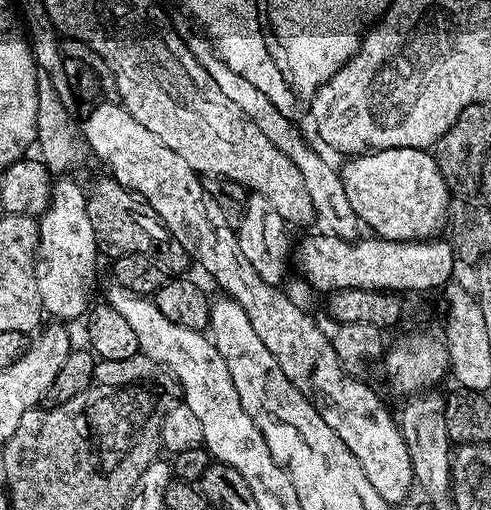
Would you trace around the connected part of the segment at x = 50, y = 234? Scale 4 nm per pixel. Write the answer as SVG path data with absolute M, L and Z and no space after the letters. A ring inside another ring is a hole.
M52 185L48 209L38 217L40 242L36 248L36 282L40 307L47 316L49 313L50 318L64 323L75 317L83 318L93 300L92 284L96 281L98 250L87 207L88 198L83 188L59 189Z

